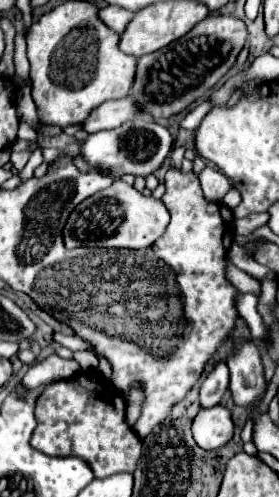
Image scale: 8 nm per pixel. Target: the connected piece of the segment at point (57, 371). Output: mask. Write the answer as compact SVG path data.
M53 353L42 362L28 368L28 372L22 376L20 384L26 388L36 388L38 384L52 382L58 378L72 378L80 372L80 366L74 359L64 359Z

